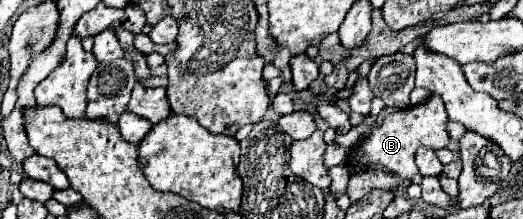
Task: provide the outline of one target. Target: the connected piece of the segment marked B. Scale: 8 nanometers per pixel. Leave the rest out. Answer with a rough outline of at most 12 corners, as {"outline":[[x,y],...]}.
{"outline":[[439,95],[375,125],[349,163],[401,179],[419,173],[419,147],[449,143]]}

